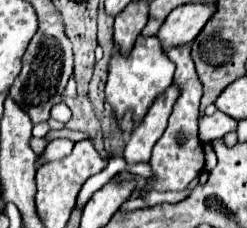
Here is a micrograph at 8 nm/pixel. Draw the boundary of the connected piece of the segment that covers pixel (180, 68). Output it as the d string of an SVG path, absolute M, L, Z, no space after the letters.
M190 44L168 48L166 56L176 64L174 86L178 86L180 96L174 104L174 110L170 114L164 136L156 142L156 146L152 150L152 160L150 160L152 178L148 178L148 186L140 190L140 198L144 198L152 190L158 190L158 192L186 190L190 186L190 182L204 170L204 146L198 138L198 106L200 106L200 98L202 98L202 82L196 74L192 58L190 58Z

